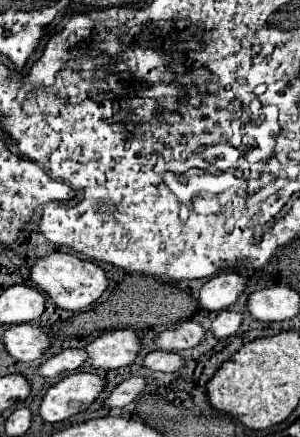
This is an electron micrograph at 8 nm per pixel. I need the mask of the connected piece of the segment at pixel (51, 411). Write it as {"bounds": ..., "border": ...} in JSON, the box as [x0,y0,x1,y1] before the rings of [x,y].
{"bounds":[39,373,105,421],"border":[[[75,373],[51,385],[41,399],[39,415],[43,421],[65,421],[75,413],[85,411],[103,391],[105,379],[93,373]]]}

